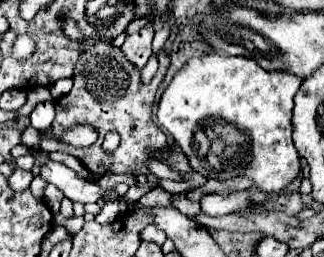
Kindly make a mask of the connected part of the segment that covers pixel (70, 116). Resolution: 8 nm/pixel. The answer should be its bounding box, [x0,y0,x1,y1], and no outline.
[39,39,169,187]

